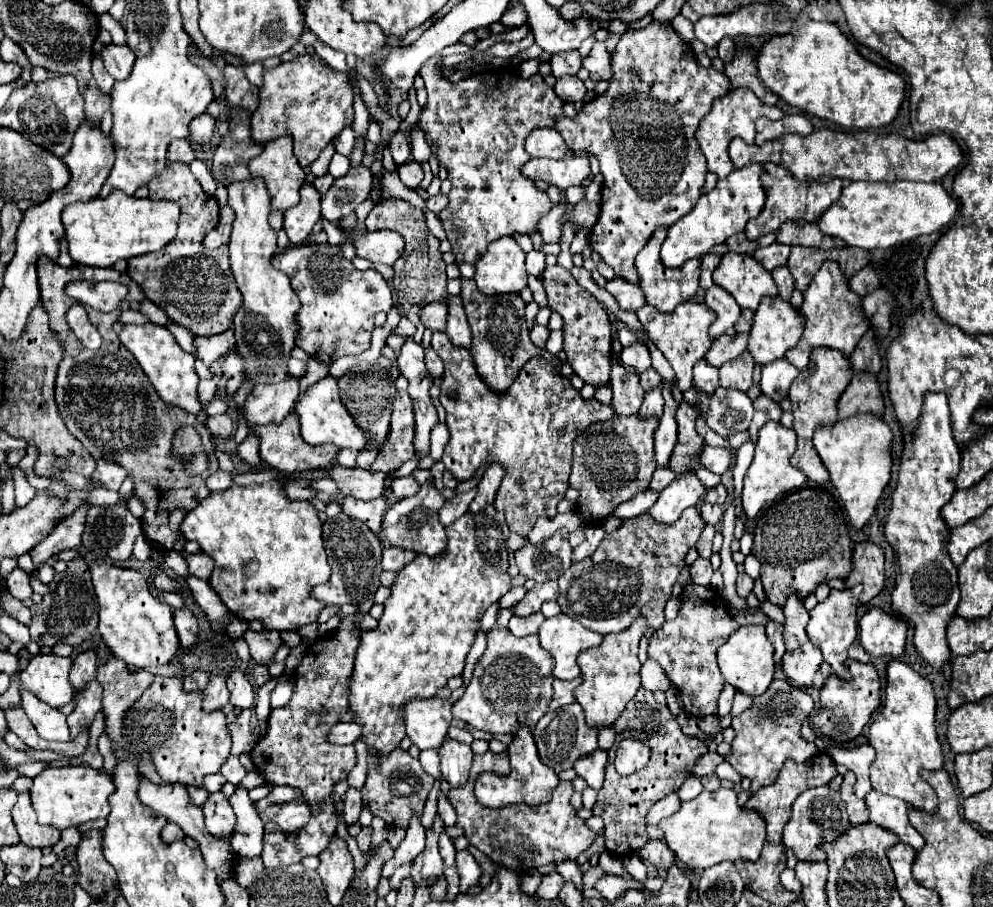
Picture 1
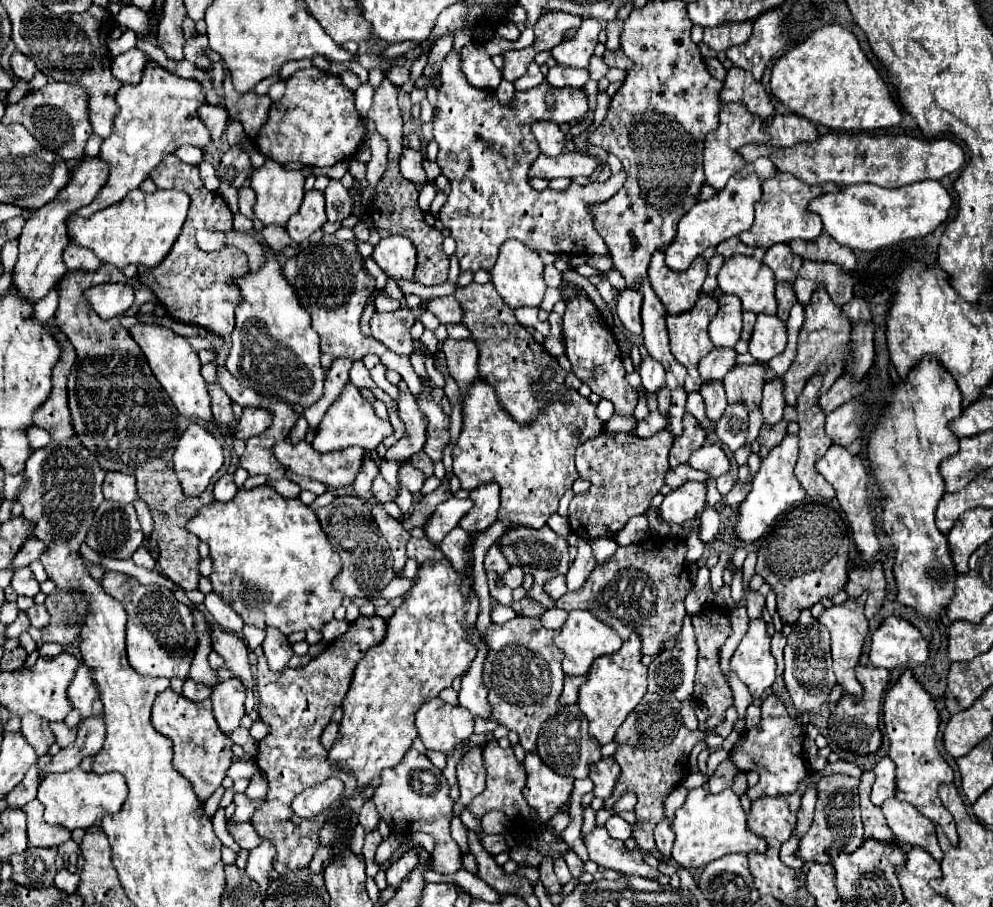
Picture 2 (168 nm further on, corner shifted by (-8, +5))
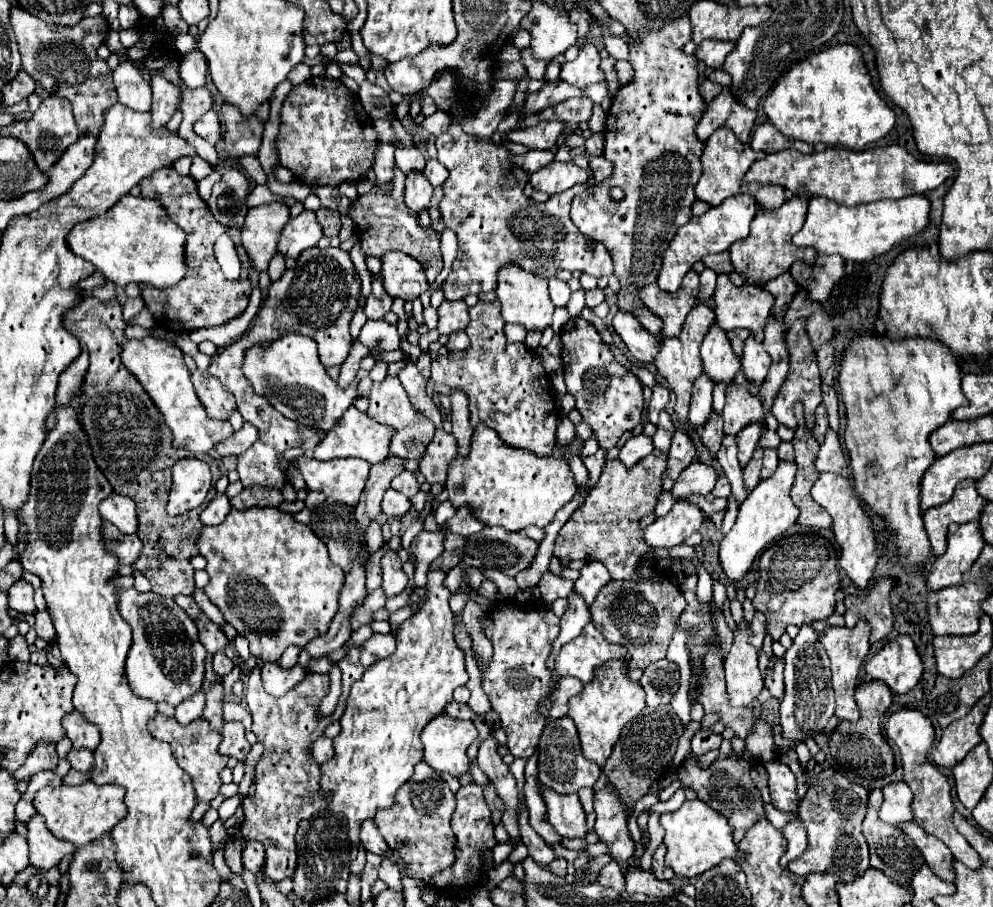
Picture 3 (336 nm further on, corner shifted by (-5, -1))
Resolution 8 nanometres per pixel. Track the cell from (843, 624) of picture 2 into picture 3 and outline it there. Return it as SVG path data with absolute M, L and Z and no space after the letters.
M858 620L858 624L854 628L828 628L824 632L824 636L820 638L820 644L824 646L824 650L830 658L832 688L834 688L834 694L836 694L836 716L840 720L856 722L860 718L860 712L858 712L858 706L856 706L856 700L854 700L854 690L856 690L860 666L864 664L864 658L868 656L868 650L870 650L868 636L870 636L868 622Z

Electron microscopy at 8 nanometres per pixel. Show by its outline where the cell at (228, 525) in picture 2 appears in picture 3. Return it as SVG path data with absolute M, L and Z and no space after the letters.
M250 508L250 510L242 510L242 512L236 512L232 510L226 520L220 524L220 526L208 526L202 530L200 538L198 538L198 550L200 554L206 558L206 572L210 576L210 582L208 586L204 588L204 592L208 594L208 598L220 608L220 612L224 614L226 622L232 624L238 634L242 634L248 642L250 642L250 654L256 658L256 660L262 660L262 662L276 662L282 652L288 648L288 646L300 646L304 648L310 640L314 640L316 636L322 636L326 630L328 630L328 624L332 622L332 618L336 616L338 612L338 596L340 596L340 586L342 586L342 580L344 580L344 572L340 566L336 566L330 558L328 558L328 550L326 550L326 544L322 540L318 540L318 536L314 536L314 532L296 522L292 518L292 514L284 514L280 512L278 508Z

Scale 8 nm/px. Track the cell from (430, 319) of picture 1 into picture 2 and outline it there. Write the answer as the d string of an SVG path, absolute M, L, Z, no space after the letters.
M443 296L443 298L433 298L427 300L425 310L433 312L441 324L459 324L461 322L461 306L453 296Z

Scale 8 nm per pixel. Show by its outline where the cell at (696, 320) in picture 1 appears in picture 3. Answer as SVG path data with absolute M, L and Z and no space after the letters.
M698 302L690 314L686 316L686 322L682 326L682 332L680 336L674 336L674 338L664 338L662 340L662 350L660 354L656 356L654 364L656 364L656 370L658 374L668 382L670 390L676 394L676 404L674 404L674 414L678 420L686 420L688 416L688 404L690 404L690 390L692 390L692 384L694 380L702 374L702 364L700 364L700 344L704 340L704 336L708 334L708 328L712 328L714 324L714 310L708 308L706 304Z

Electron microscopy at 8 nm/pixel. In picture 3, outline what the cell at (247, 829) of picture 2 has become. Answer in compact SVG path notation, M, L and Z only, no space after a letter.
M246 842L244 844L244 852L242 852L242 860L244 860L244 868L248 868L250 872L260 872L264 866L264 846L260 842Z

